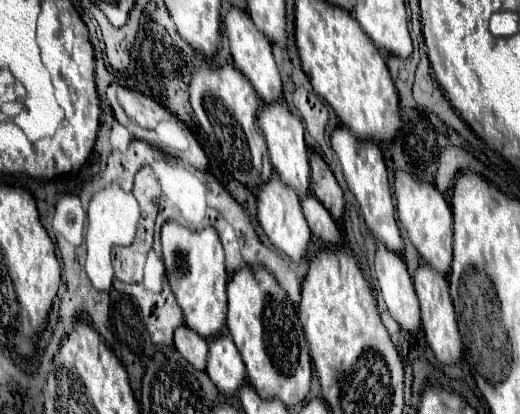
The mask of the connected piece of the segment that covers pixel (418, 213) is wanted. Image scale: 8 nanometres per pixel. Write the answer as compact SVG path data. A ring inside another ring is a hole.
M396 170L394 194L396 194L398 218L406 228L410 242L416 246L420 256L428 264L432 264L432 268L446 274L452 262L452 212L444 196L436 190L434 184L418 180L406 170Z

